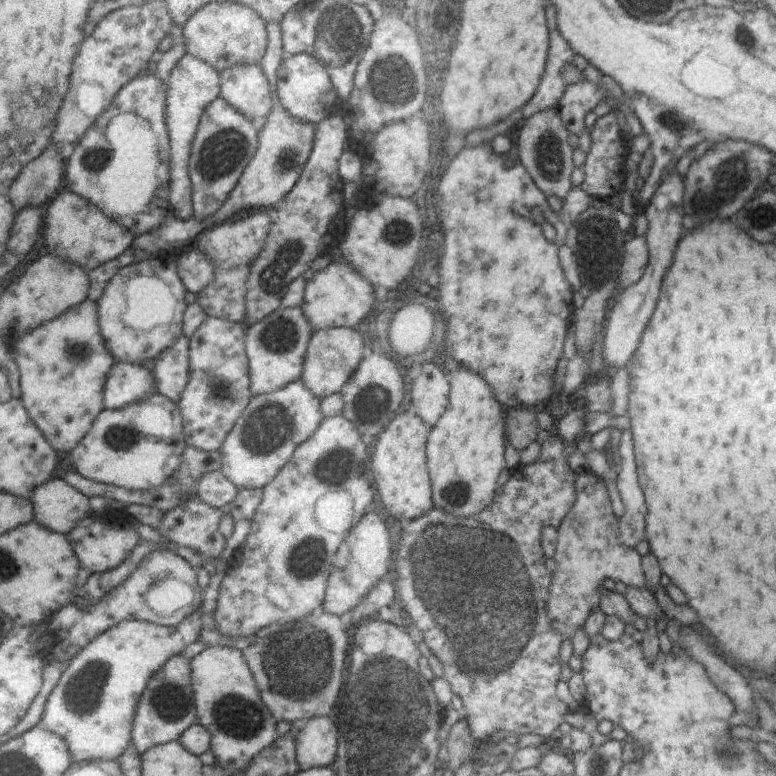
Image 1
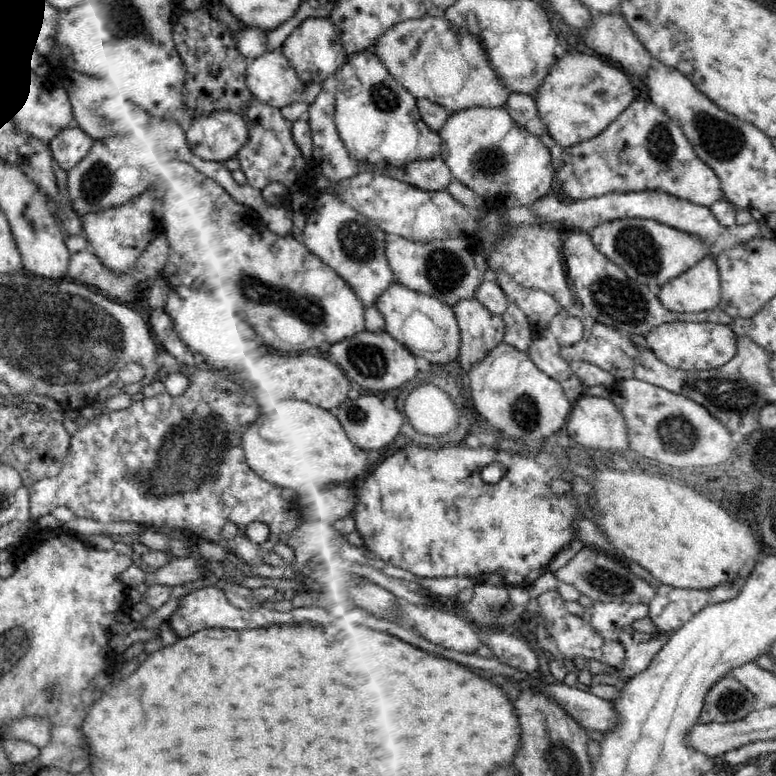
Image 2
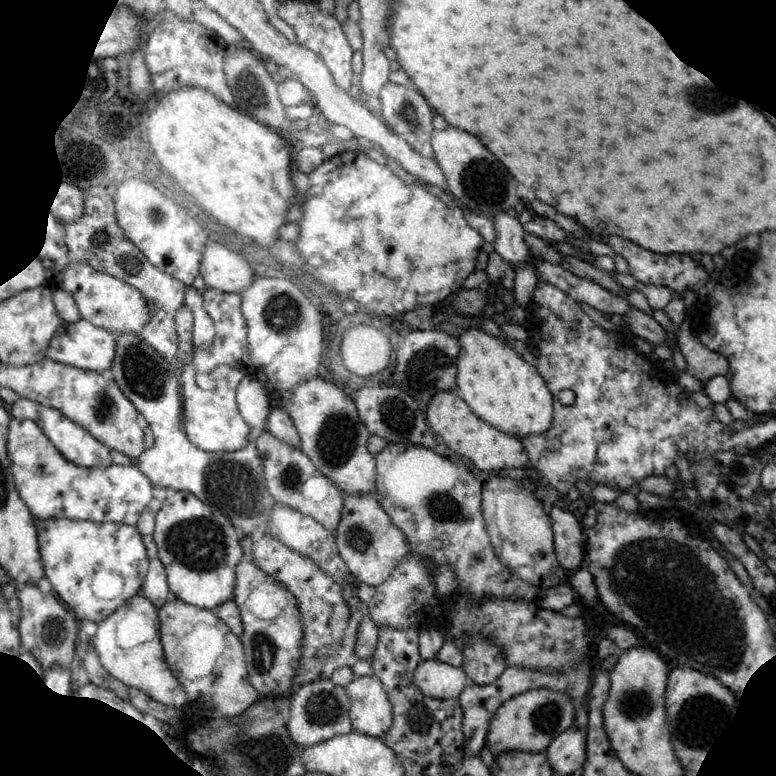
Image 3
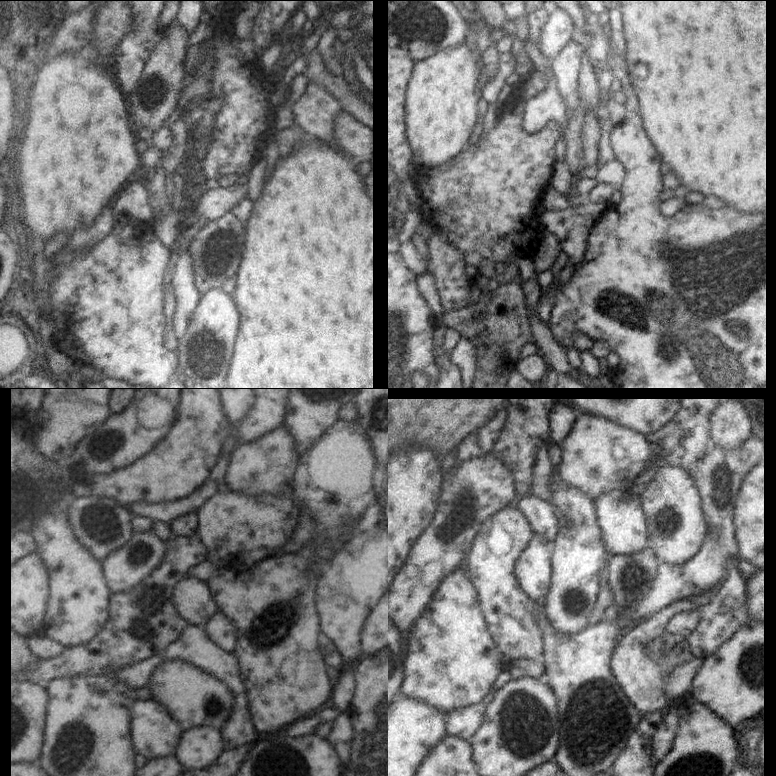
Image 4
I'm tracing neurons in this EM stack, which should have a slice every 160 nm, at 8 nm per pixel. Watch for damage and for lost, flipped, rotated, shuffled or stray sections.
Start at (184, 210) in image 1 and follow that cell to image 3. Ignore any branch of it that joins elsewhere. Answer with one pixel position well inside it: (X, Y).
(69, 438)

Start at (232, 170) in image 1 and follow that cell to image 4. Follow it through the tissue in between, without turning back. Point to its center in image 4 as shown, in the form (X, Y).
(577, 556)

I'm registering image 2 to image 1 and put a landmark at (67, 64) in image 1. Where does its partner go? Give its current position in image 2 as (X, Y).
(758, 119)

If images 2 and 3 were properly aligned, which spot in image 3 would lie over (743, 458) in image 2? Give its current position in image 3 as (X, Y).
(99, 164)

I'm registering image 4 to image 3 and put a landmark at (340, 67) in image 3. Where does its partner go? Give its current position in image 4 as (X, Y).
(219, 164)

